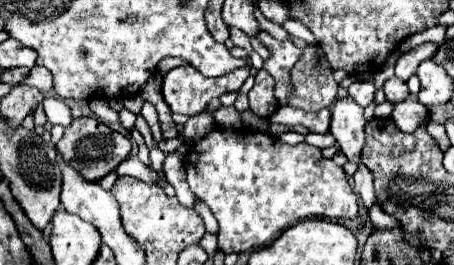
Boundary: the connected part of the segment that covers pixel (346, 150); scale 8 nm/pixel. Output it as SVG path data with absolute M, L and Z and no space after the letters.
M351 96L337 100L333 104L333 120L329 132L337 140L341 152L349 158L349 162L361 164L361 148L365 144L365 118L363 108L355 104Z

